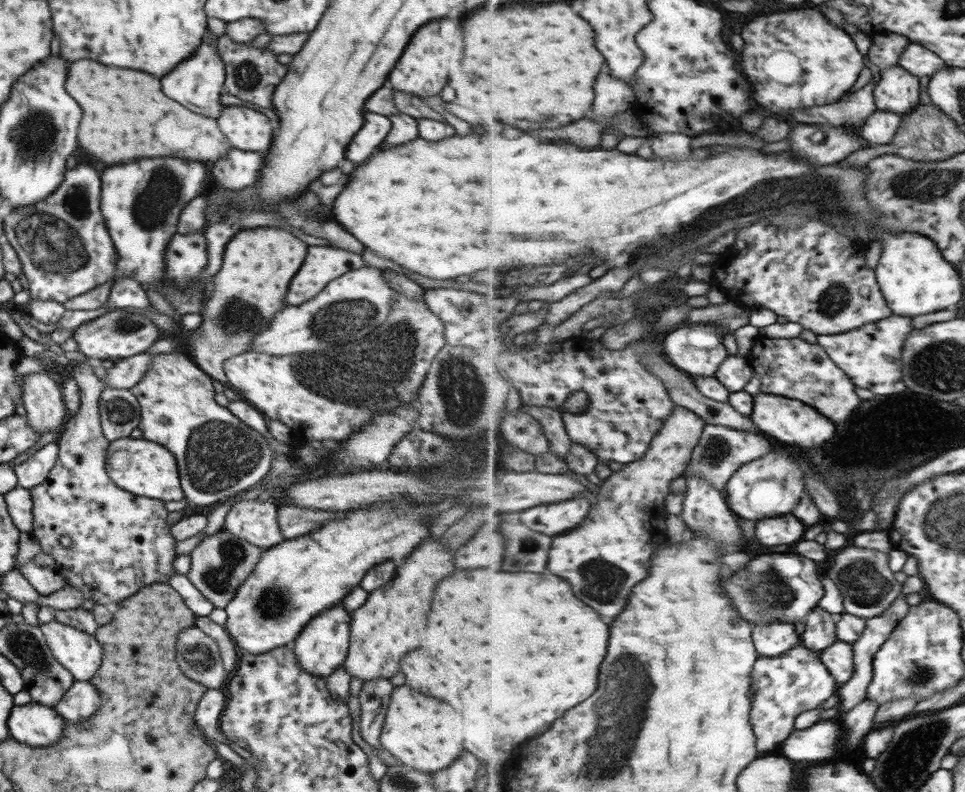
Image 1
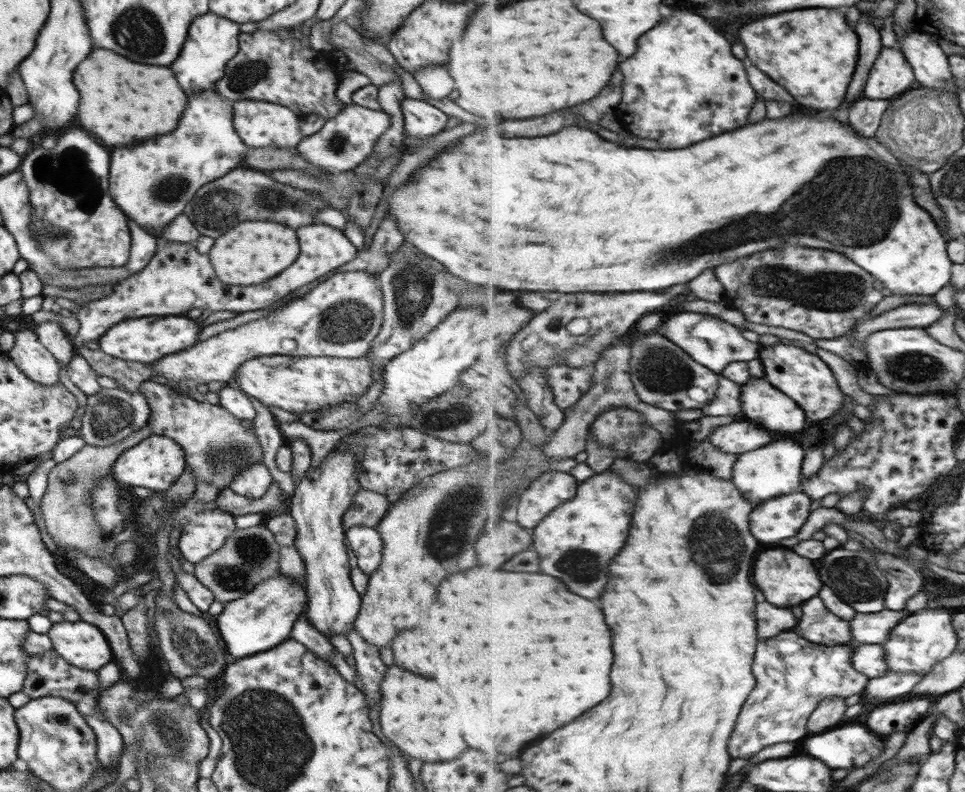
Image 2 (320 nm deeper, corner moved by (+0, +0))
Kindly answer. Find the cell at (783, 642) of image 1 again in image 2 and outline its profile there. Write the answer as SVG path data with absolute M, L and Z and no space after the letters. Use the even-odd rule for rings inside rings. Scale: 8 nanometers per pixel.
M761 602L757 610L759 636L761 638L771 638L787 632L789 628L797 626L797 618L789 608L777 608L773 604Z

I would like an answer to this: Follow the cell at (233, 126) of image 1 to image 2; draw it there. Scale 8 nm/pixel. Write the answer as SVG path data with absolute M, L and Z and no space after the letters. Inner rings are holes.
M232 101L232 125L239 134L241 142L253 148L293 148L301 140L299 134L299 120L297 114L282 104L270 103L269 101Z

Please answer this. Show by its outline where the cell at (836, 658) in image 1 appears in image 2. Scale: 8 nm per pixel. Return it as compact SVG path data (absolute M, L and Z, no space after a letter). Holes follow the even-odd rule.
M859 643L852 664L870 679L881 678L891 671L885 647L881 644Z

